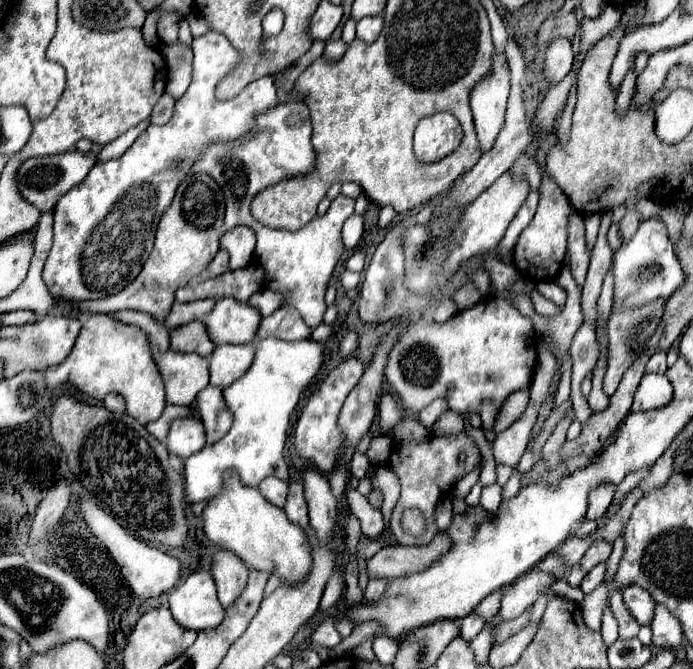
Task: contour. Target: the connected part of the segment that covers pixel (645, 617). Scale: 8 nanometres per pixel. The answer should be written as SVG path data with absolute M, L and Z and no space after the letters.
M629 586L623 592L623 600L625 600L629 612L633 614L633 618L637 618L637 622L641 626L651 624L651 620L653 620L653 608L657 606L657 602L649 596L649 592L645 592L639 586Z

